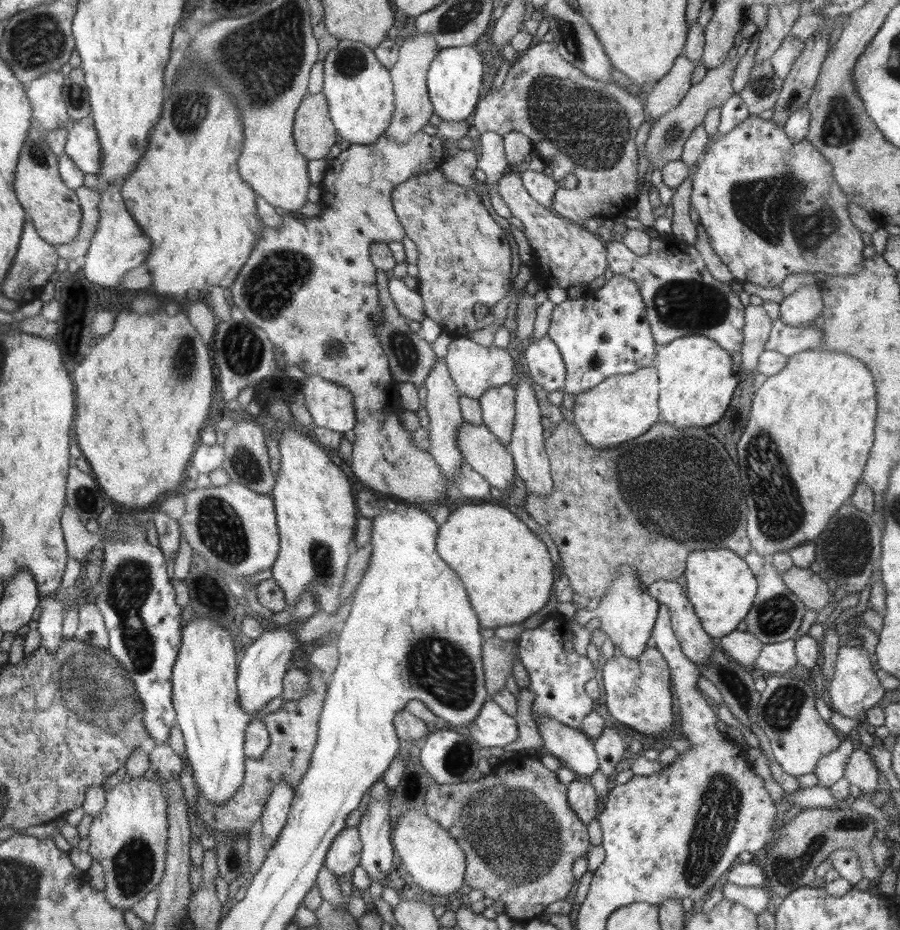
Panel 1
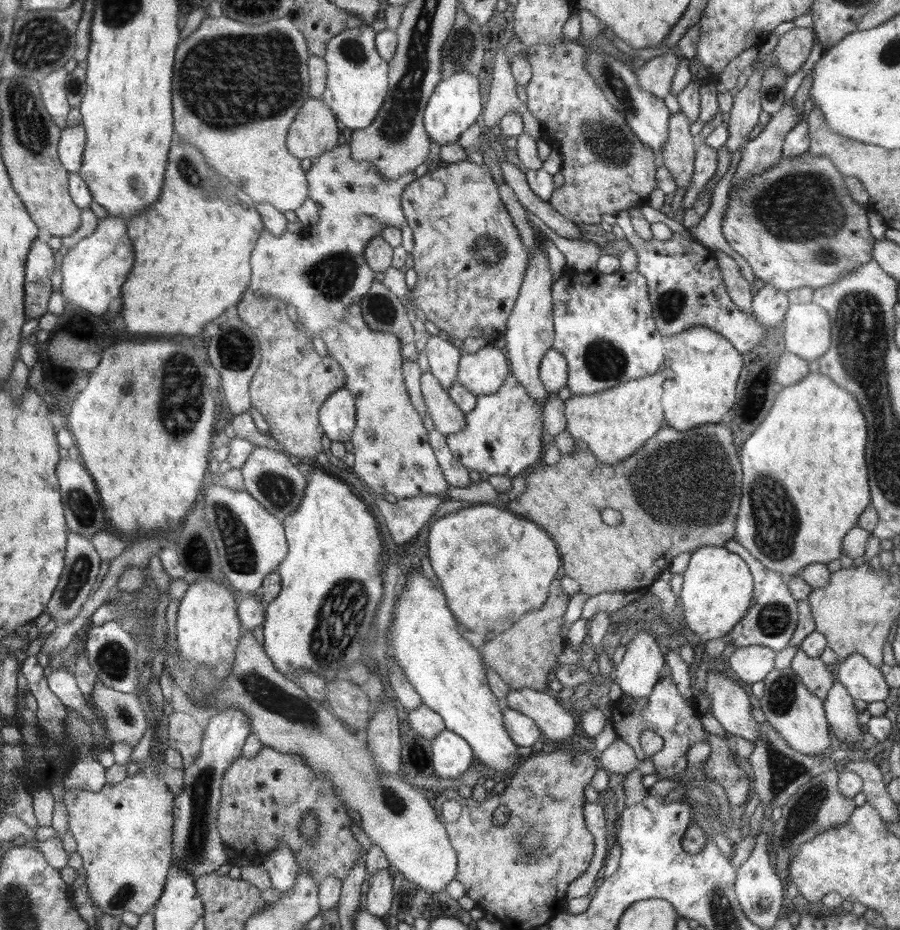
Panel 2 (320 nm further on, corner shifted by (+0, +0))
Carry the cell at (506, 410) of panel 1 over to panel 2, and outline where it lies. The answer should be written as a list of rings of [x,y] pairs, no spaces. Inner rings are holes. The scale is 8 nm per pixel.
[[[512,374],[504,379],[498,392],[477,398],[476,407],[465,414],[466,424],[460,432],[447,435],[447,445],[469,471],[486,472],[489,475],[504,475],[514,478],[520,472],[527,472],[541,461],[545,442],[548,439],[543,430],[543,410],[530,398],[529,392]]]

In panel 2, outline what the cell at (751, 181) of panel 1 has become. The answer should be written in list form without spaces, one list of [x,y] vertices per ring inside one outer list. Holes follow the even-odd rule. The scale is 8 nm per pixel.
[[[807,151],[803,155],[786,157],[783,156],[776,164],[769,170],[765,170],[752,178],[743,180],[739,187],[731,187],[728,195],[728,206],[725,210],[725,215],[722,221],[722,232],[727,240],[727,243],[743,258],[743,262],[749,267],[753,274],[762,280],[766,285],[774,287],[778,292],[788,293],[795,288],[810,287],[813,289],[828,287],[830,284],[836,284],[842,276],[848,276],[848,272],[864,264],[868,264],[872,260],[872,249],[874,244],[874,237],[870,233],[868,226],[868,216],[866,215],[869,210],[868,207],[858,204],[848,192],[845,185],[845,177],[834,166],[834,163],[825,156],[814,156]]]

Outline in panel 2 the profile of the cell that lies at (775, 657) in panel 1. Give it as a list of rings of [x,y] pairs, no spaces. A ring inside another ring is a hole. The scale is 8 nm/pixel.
[[[799,648],[790,668],[800,677],[802,684],[810,692],[813,692],[820,700],[826,700],[828,691],[835,680],[835,674],[828,671],[826,666],[820,657],[808,656]]]

